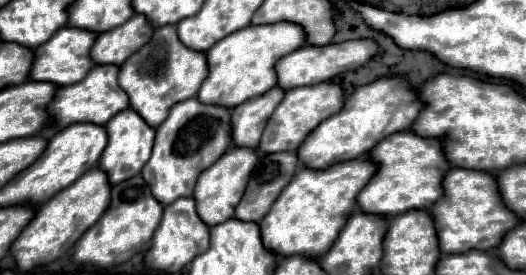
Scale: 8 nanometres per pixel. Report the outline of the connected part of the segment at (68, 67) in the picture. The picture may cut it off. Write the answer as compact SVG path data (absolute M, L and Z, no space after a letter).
M73 26L61 28L55 36L51 36L35 50L35 62L29 78L39 82L53 82L57 86L69 86L73 82L79 82L93 66L93 60L89 58L89 46L93 46L93 38L97 38L97 32L89 34L89 30L73 30Z

